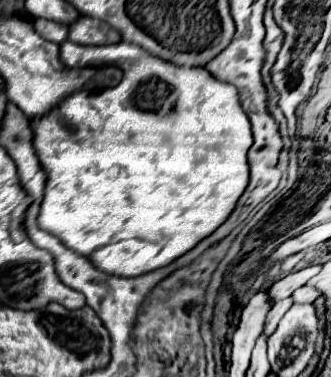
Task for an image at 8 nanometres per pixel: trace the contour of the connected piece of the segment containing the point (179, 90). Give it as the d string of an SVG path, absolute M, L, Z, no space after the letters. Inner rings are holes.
M63 42L61 44L61 62L67 68L87 68L87 66L117 66L123 70L123 78L117 86L105 88L105 90L75 90L67 98L63 98L55 110L57 112L47 112L41 118L31 120L31 132L33 132L33 148L35 154L45 170L47 182L45 182L45 198L41 204L39 212L39 226L51 234L55 234L65 246L71 250L83 254L83 256L93 256L93 262L97 268L103 272L115 274L115 276L139 276L147 274L151 270L157 270L161 266L167 266L187 250L191 250L199 240L209 236L229 214L233 212L237 198L243 194L247 182L249 182L249 166L247 166L247 152L253 144L251 136L251 124L247 114L241 108L241 102L237 98L237 88L229 82L217 80L213 74L209 74L207 68L193 68L193 66L179 66L169 60L157 58L151 52L143 50L137 44L131 42L117 42L109 46L81 46L73 42Z

